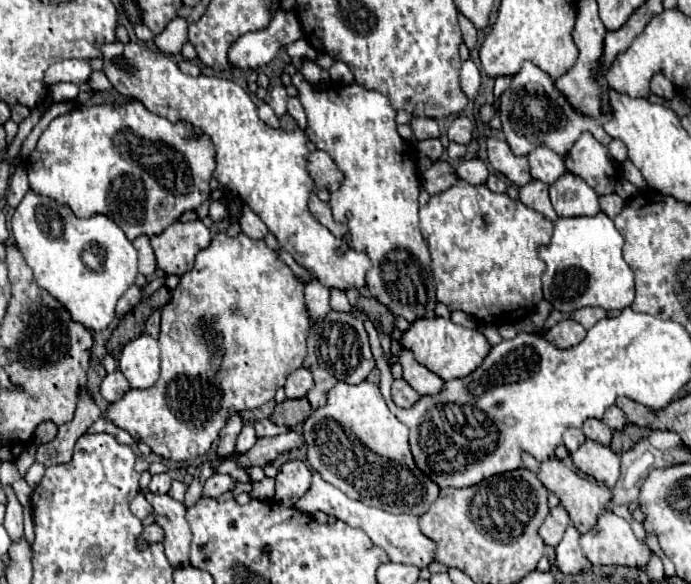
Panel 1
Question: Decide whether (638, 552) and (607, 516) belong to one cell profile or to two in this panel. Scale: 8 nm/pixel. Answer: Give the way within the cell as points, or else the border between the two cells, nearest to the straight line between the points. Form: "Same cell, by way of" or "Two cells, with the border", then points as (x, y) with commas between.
Same cell, by way of (619, 536)

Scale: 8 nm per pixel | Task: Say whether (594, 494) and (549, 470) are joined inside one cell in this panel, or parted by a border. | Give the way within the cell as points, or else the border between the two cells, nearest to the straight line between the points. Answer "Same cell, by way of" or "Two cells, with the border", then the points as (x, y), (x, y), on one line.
Same cell, by way of (567, 487)

